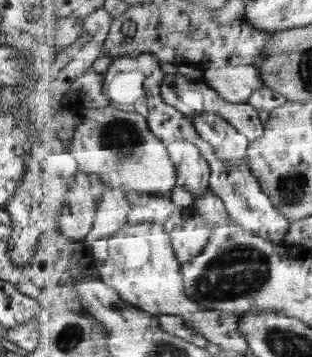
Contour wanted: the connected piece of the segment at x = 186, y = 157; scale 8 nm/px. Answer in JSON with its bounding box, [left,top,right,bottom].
[166,141,210,198]

